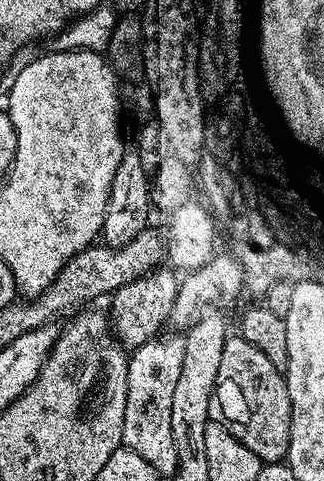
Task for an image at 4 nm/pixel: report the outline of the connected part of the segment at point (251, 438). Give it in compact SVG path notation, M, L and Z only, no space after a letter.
M242 336L228 337L221 352L221 364L217 372L215 389L211 391L208 419L224 427L241 445L260 459L263 464L279 464L287 457L287 445L291 439L291 405L280 367L273 365L269 356Z

